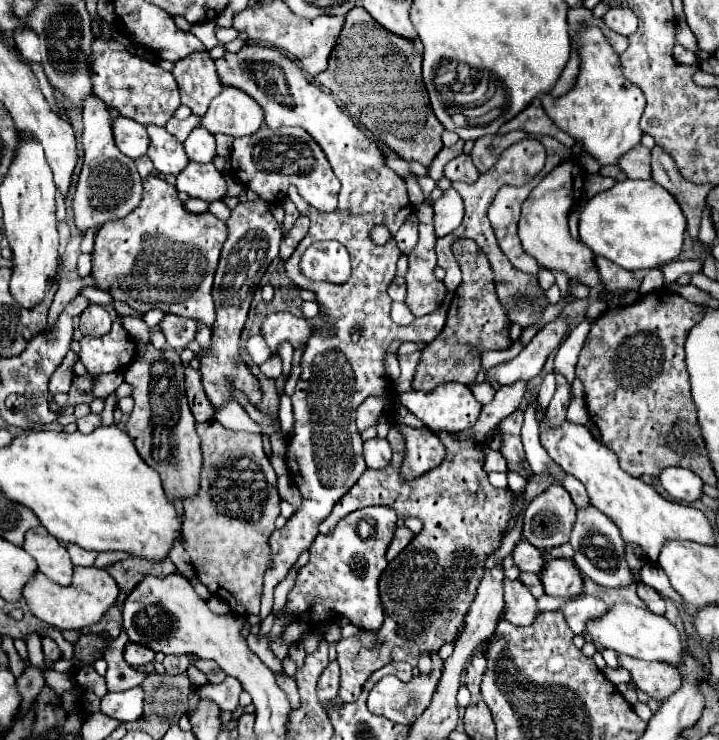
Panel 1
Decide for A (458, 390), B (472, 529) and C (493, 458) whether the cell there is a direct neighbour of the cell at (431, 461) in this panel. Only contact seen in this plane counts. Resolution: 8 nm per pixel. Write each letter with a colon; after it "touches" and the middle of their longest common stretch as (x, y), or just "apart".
A: touches (428, 428)
B: touches (404, 452)
C: apart

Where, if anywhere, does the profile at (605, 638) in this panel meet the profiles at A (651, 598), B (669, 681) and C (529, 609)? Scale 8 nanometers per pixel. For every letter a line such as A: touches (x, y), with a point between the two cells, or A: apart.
A: touches (654, 612)
B: touches (648, 660)
C: apart

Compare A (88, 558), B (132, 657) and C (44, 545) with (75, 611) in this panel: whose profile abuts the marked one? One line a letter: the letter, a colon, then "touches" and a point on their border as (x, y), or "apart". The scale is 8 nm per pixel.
A: touches (84, 566)
B: apart
C: touches (57, 582)

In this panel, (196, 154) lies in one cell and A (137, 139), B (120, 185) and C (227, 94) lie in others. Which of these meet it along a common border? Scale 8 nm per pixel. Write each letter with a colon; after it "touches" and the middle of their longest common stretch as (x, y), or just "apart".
A: apart
B: apart
C: touches (206, 130)

